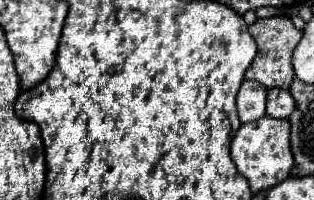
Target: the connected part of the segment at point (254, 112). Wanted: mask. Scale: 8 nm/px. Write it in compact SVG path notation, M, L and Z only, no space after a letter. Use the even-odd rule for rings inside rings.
M244 81L238 91L236 105L242 123L260 119L262 115L266 115L266 89L256 81Z

